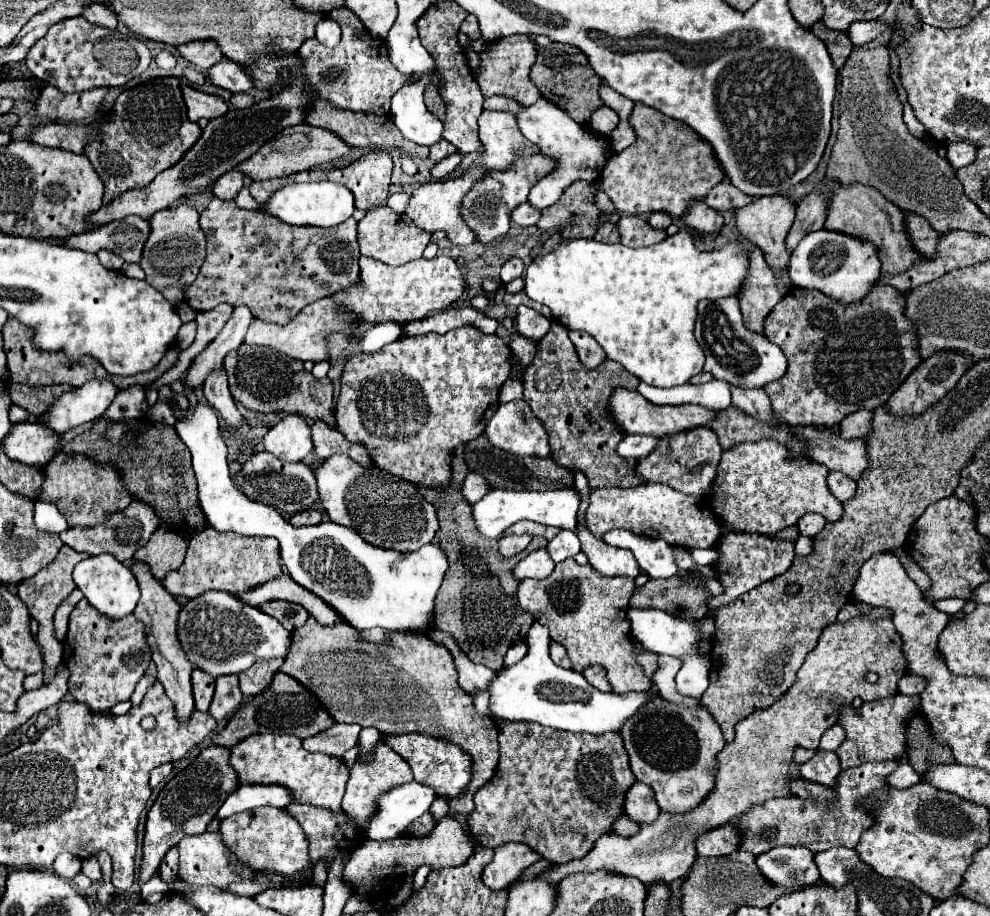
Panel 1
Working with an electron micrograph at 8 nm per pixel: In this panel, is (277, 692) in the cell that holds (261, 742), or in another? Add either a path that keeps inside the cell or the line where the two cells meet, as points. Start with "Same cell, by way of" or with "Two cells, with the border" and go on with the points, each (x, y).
Two cells, with the border (230, 750), (242, 739), (256, 733), (290, 734), (296, 735), (297, 738), (303, 740)

